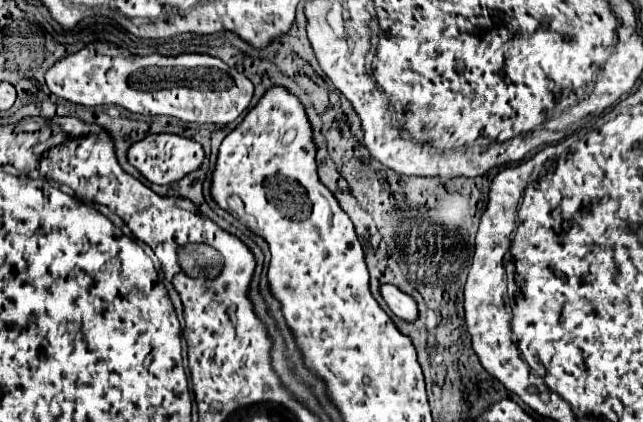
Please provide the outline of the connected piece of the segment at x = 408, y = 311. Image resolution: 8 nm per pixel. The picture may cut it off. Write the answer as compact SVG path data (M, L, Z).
M383 284L381 286L381 296L387 302L387 306L393 310L393 314L397 314L399 318L413 322L417 318L417 304L411 296L403 294L399 288L391 286L391 284Z

